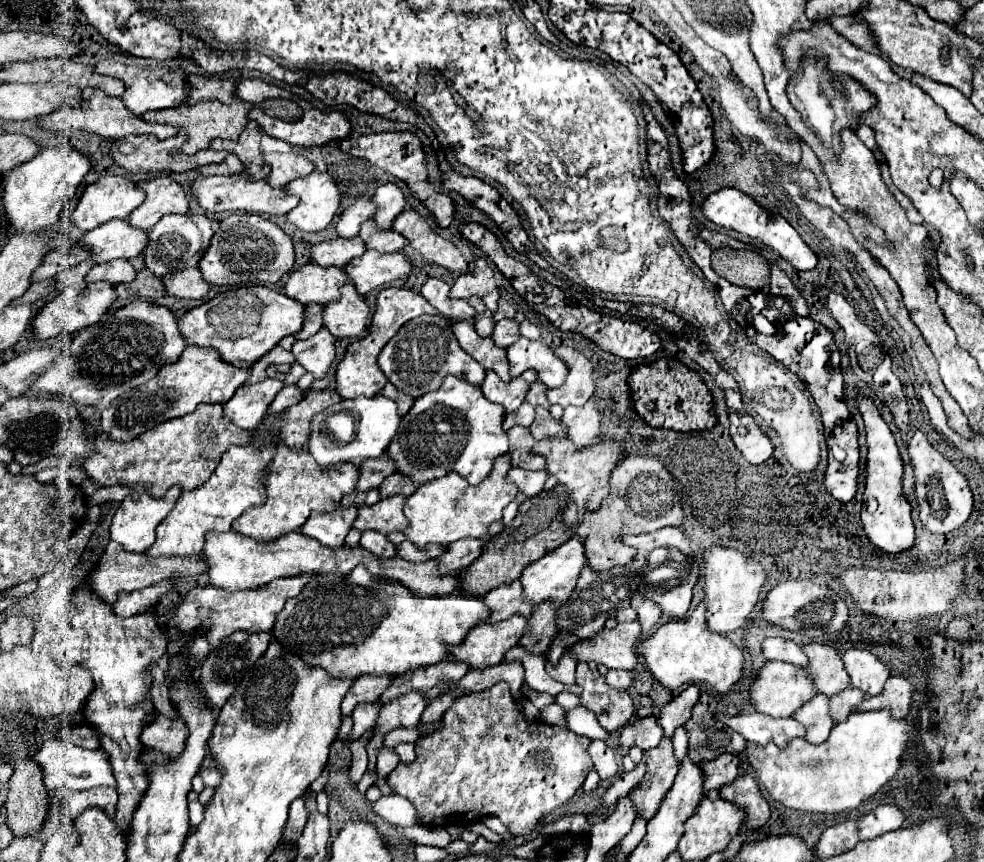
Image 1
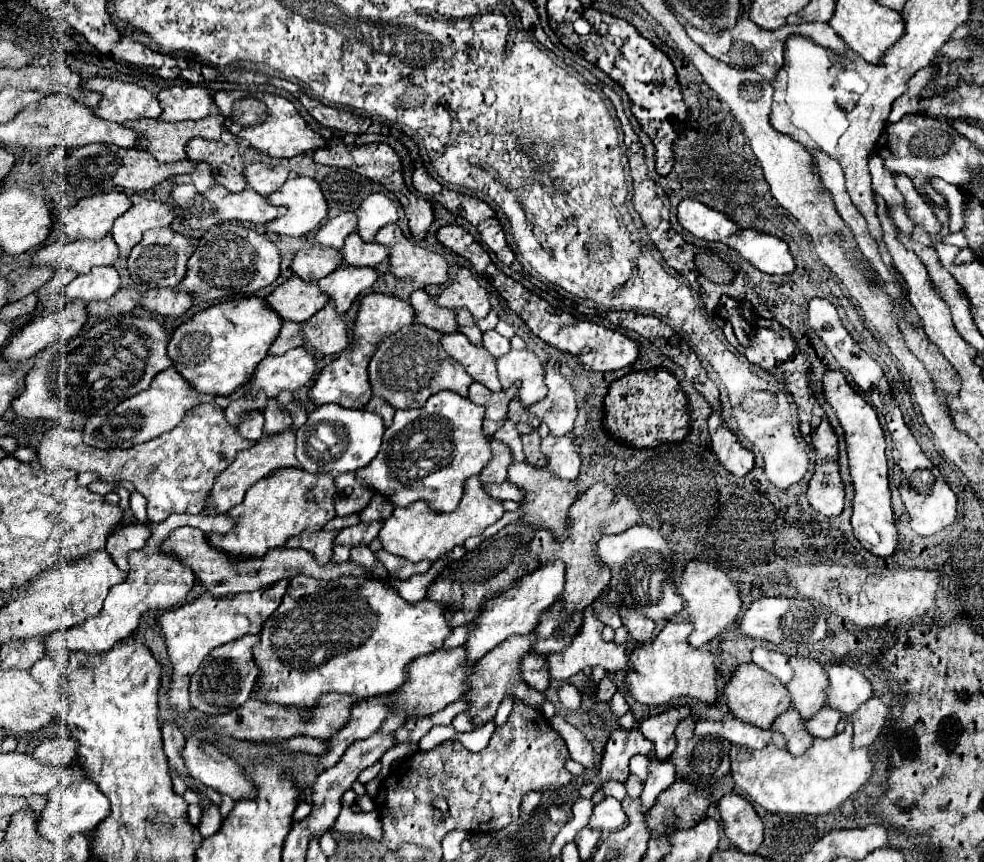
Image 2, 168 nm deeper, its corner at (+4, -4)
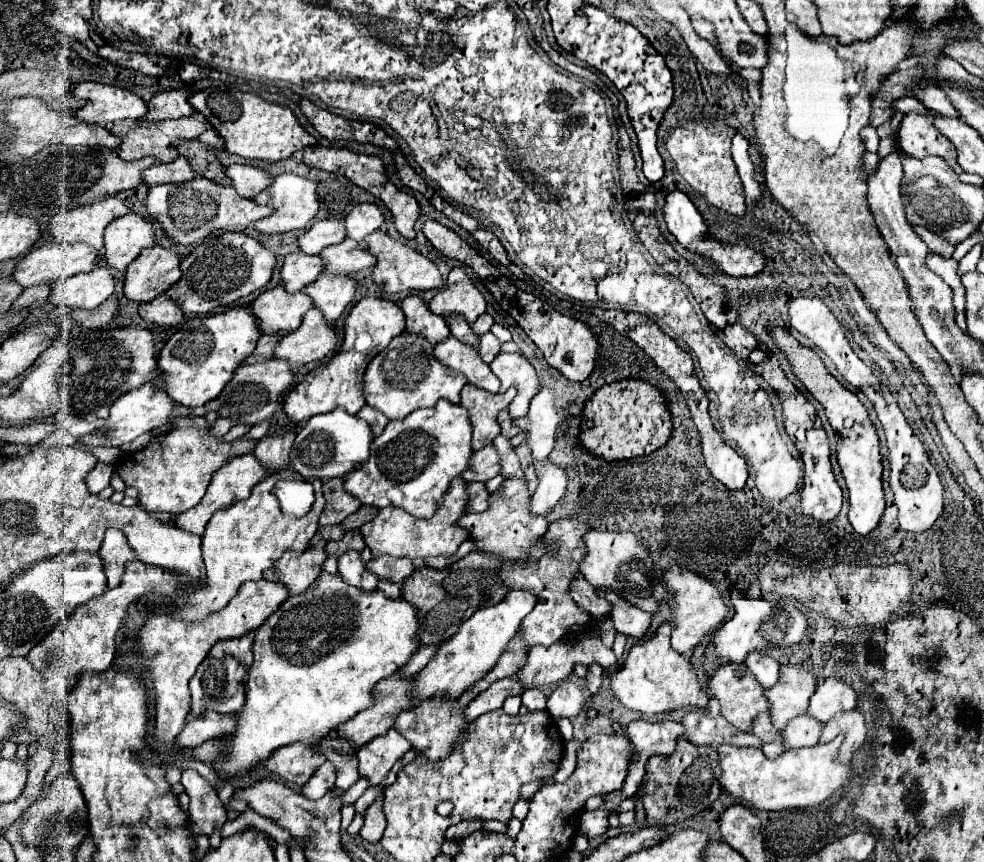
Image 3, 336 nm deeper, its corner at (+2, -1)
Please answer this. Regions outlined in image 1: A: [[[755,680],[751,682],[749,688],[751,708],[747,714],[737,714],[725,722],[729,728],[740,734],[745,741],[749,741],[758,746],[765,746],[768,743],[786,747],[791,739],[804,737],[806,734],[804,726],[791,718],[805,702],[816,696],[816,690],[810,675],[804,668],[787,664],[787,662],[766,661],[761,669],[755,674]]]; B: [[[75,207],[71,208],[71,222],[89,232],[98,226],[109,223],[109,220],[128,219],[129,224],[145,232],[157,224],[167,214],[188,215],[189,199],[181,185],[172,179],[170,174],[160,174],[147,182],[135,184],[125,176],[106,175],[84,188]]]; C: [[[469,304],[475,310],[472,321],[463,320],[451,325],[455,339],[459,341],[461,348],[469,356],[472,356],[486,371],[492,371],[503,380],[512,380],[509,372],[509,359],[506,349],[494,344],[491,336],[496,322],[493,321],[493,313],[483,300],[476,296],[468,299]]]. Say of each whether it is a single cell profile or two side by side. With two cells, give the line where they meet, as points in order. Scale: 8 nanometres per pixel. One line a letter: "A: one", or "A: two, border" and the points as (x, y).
A: two, border (751, 709), (772, 717), (789, 717)
B: two, border (138, 184), (144, 192), (144, 199), (128, 218)
C: two, border (472, 321), (474, 329), (482, 337), (490, 337)

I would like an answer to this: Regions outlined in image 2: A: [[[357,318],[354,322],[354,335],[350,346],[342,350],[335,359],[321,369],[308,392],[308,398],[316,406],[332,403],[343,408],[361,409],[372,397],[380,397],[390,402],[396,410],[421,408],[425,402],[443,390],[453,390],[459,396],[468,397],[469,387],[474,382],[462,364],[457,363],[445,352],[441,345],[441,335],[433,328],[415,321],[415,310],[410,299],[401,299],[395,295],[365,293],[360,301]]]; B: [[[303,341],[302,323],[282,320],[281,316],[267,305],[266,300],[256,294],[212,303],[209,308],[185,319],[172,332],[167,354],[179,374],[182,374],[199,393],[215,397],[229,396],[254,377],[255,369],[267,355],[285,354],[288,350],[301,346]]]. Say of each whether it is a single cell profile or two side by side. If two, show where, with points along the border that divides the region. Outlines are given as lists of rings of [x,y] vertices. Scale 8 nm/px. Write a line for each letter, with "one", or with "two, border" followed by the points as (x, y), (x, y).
A: two, border (414, 321), (402, 325), (391, 333), (370, 357), (367, 370), (370, 388), (374, 395)
B: two, border (284, 321), (275, 341), (268, 348), (268, 354)

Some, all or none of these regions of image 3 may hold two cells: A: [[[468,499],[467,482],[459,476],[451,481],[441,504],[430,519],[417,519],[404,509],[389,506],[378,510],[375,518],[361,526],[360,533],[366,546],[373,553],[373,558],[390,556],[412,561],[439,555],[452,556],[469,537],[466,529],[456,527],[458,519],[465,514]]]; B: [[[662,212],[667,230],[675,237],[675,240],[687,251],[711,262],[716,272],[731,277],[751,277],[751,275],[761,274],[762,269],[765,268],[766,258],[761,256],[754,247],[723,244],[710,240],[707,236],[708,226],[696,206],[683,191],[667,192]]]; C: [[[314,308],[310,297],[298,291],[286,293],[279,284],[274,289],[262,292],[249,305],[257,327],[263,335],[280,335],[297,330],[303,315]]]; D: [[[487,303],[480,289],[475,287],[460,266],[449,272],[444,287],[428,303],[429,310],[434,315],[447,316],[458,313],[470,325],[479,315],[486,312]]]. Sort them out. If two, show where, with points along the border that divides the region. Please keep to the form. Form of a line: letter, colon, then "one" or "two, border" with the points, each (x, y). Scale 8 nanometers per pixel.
A: one
B: one
C: one
D: one

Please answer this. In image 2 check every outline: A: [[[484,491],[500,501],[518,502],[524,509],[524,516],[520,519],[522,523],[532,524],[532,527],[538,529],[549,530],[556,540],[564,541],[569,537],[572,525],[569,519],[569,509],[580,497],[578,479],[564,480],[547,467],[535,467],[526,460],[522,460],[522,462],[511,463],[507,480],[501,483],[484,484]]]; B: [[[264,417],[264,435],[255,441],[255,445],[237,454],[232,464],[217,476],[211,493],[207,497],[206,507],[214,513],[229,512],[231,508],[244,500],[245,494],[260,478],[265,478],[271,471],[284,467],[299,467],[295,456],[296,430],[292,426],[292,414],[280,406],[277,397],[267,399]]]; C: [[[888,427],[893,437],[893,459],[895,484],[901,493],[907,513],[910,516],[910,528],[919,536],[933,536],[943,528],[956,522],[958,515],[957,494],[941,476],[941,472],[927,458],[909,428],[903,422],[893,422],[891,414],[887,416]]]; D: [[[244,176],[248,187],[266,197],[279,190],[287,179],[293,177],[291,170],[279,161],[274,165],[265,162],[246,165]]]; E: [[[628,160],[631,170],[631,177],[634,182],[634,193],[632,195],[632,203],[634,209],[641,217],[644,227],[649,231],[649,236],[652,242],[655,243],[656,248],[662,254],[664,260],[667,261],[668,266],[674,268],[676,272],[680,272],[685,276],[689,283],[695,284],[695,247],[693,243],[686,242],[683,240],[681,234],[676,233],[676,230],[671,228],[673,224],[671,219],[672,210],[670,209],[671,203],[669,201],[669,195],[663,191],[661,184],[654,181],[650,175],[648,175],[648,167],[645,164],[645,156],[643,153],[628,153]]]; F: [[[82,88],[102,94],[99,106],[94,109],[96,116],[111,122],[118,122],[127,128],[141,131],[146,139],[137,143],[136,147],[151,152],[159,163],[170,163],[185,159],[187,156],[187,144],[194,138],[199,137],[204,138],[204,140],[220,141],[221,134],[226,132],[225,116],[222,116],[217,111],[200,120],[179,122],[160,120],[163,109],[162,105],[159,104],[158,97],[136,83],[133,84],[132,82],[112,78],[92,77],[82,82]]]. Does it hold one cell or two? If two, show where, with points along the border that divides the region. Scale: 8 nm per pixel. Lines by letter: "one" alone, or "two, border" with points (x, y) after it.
A: two, border (507, 479), (524, 492), (521, 505)
B: two, border (291, 426), (288, 425), (278, 432), (264, 435)
C: one
D: one
E: one
F: two, border (159, 119), (138, 117), (128, 120), (123, 124)

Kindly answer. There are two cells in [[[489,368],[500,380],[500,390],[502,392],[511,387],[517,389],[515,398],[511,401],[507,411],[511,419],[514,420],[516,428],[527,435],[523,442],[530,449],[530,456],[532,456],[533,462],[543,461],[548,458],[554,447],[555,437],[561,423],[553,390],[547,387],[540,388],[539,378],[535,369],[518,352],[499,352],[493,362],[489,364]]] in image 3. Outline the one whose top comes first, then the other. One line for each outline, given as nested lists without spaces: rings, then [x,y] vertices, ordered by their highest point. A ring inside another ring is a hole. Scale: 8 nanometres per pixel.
[[[499,352],[493,362],[489,364],[489,368],[500,380],[502,392],[511,387],[517,389],[515,398],[507,409],[511,419],[516,420],[525,417],[531,400],[540,390],[539,378],[531,363],[518,352]]]
[[[540,388],[531,400],[525,417],[514,420],[514,425],[525,433],[525,444],[530,449],[533,462],[548,458],[558,433],[561,418],[552,389]]]

